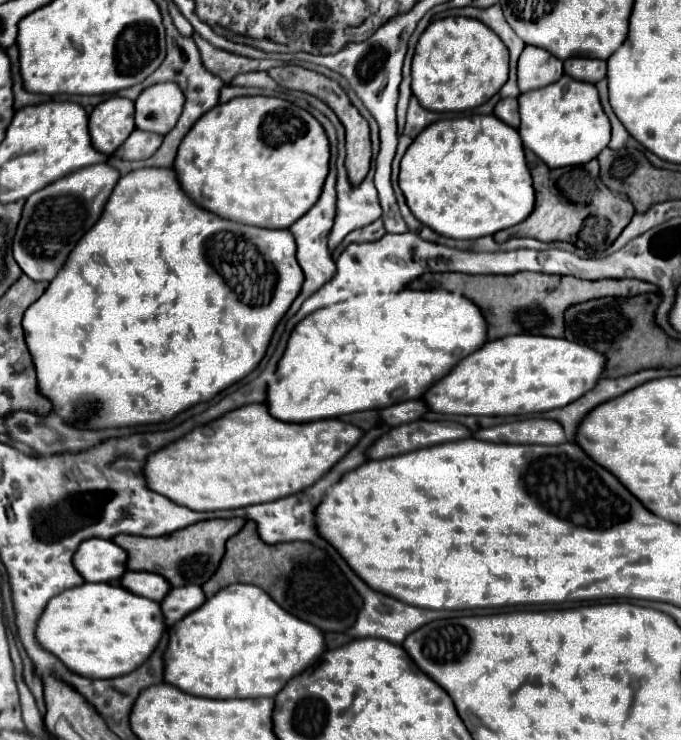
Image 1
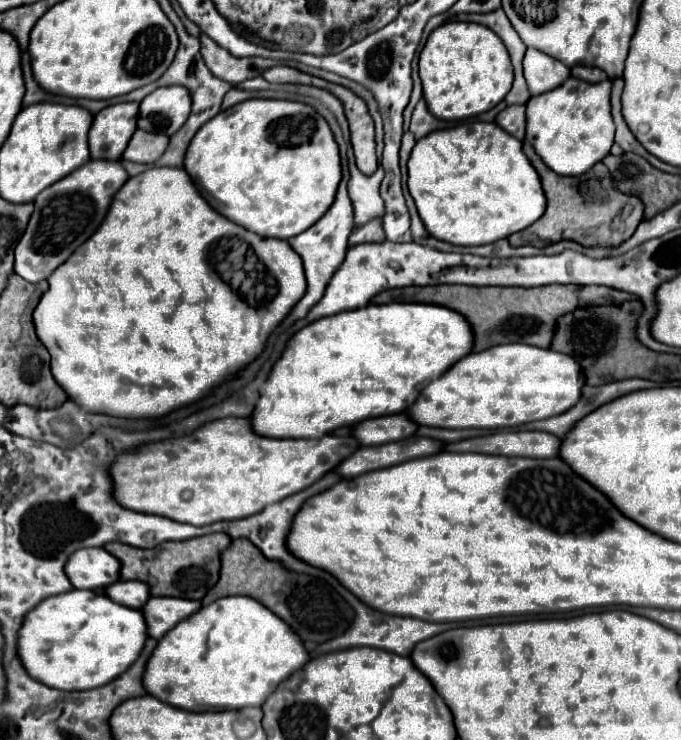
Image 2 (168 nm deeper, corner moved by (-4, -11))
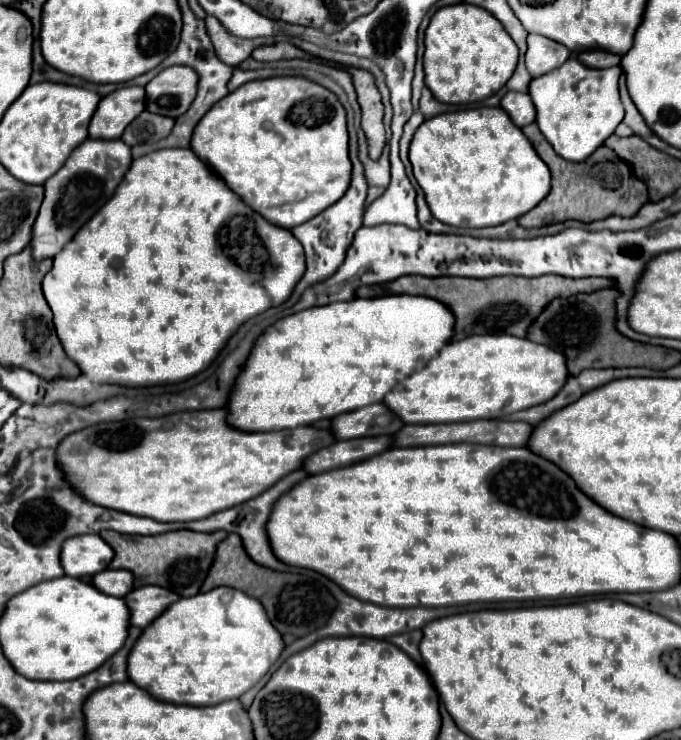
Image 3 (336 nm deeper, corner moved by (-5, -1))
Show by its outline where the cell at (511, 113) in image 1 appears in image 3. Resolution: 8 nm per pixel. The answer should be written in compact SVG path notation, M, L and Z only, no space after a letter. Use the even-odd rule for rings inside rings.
M508 92L500 106L504 108L504 112L512 118L512 122L518 126L518 128L524 128L528 124L534 122L536 118L536 112L534 112L534 104L532 104L532 98L530 94L522 94L522 92Z

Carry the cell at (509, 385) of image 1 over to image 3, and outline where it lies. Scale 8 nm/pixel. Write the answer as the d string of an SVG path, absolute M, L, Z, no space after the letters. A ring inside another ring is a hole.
M510 334L470 336L444 346L424 368L404 378L384 402L406 424L504 418L548 402L564 388L568 376L566 356L550 346Z

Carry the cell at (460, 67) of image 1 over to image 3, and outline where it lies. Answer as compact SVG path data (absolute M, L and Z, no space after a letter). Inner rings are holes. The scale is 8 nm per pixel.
M454 4L440 8L426 28L424 74L426 86L444 104L474 104L494 96L514 74L518 46L508 38L504 26L484 8Z

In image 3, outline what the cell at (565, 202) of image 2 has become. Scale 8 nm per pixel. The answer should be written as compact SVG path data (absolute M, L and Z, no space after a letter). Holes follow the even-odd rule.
M528 124L522 128L526 138L532 142L536 154L546 162L546 166L552 172L552 190L540 202L536 208L532 208L528 214L518 218L518 224L524 228L540 228L546 224L556 224L564 220L580 220L584 224L604 220L608 216L634 216L646 202L648 202L648 190L642 180L638 180L630 166L622 162L610 148L600 146L588 160L584 162L564 162L552 146L548 146L548 140L540 134L536 124ZM570 190L570 192L568 192ZM576 190L576 192L572 192ZM576 194L576 196L574 196Z

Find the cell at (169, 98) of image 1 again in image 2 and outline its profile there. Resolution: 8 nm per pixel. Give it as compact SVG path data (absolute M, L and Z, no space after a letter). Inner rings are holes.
M163 86L143 98L137 126L147 132L173 136L189 118L191 96L183 86Z

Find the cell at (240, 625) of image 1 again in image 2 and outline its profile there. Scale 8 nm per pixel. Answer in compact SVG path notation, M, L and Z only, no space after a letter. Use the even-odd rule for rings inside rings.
M225 596L209 606L201 606L195 616L189 616L183 620L183 624L177 624L171 632L167 632L167 636L163 636L163 640L157 642L147 660L143 684L147 684L147 694L181 710L239 710L245 706L261 706L265 698L279 686L279 682L289 678L307 662L309 654L301 638L291 632L291 628L279 620L279 616L247 596Z

